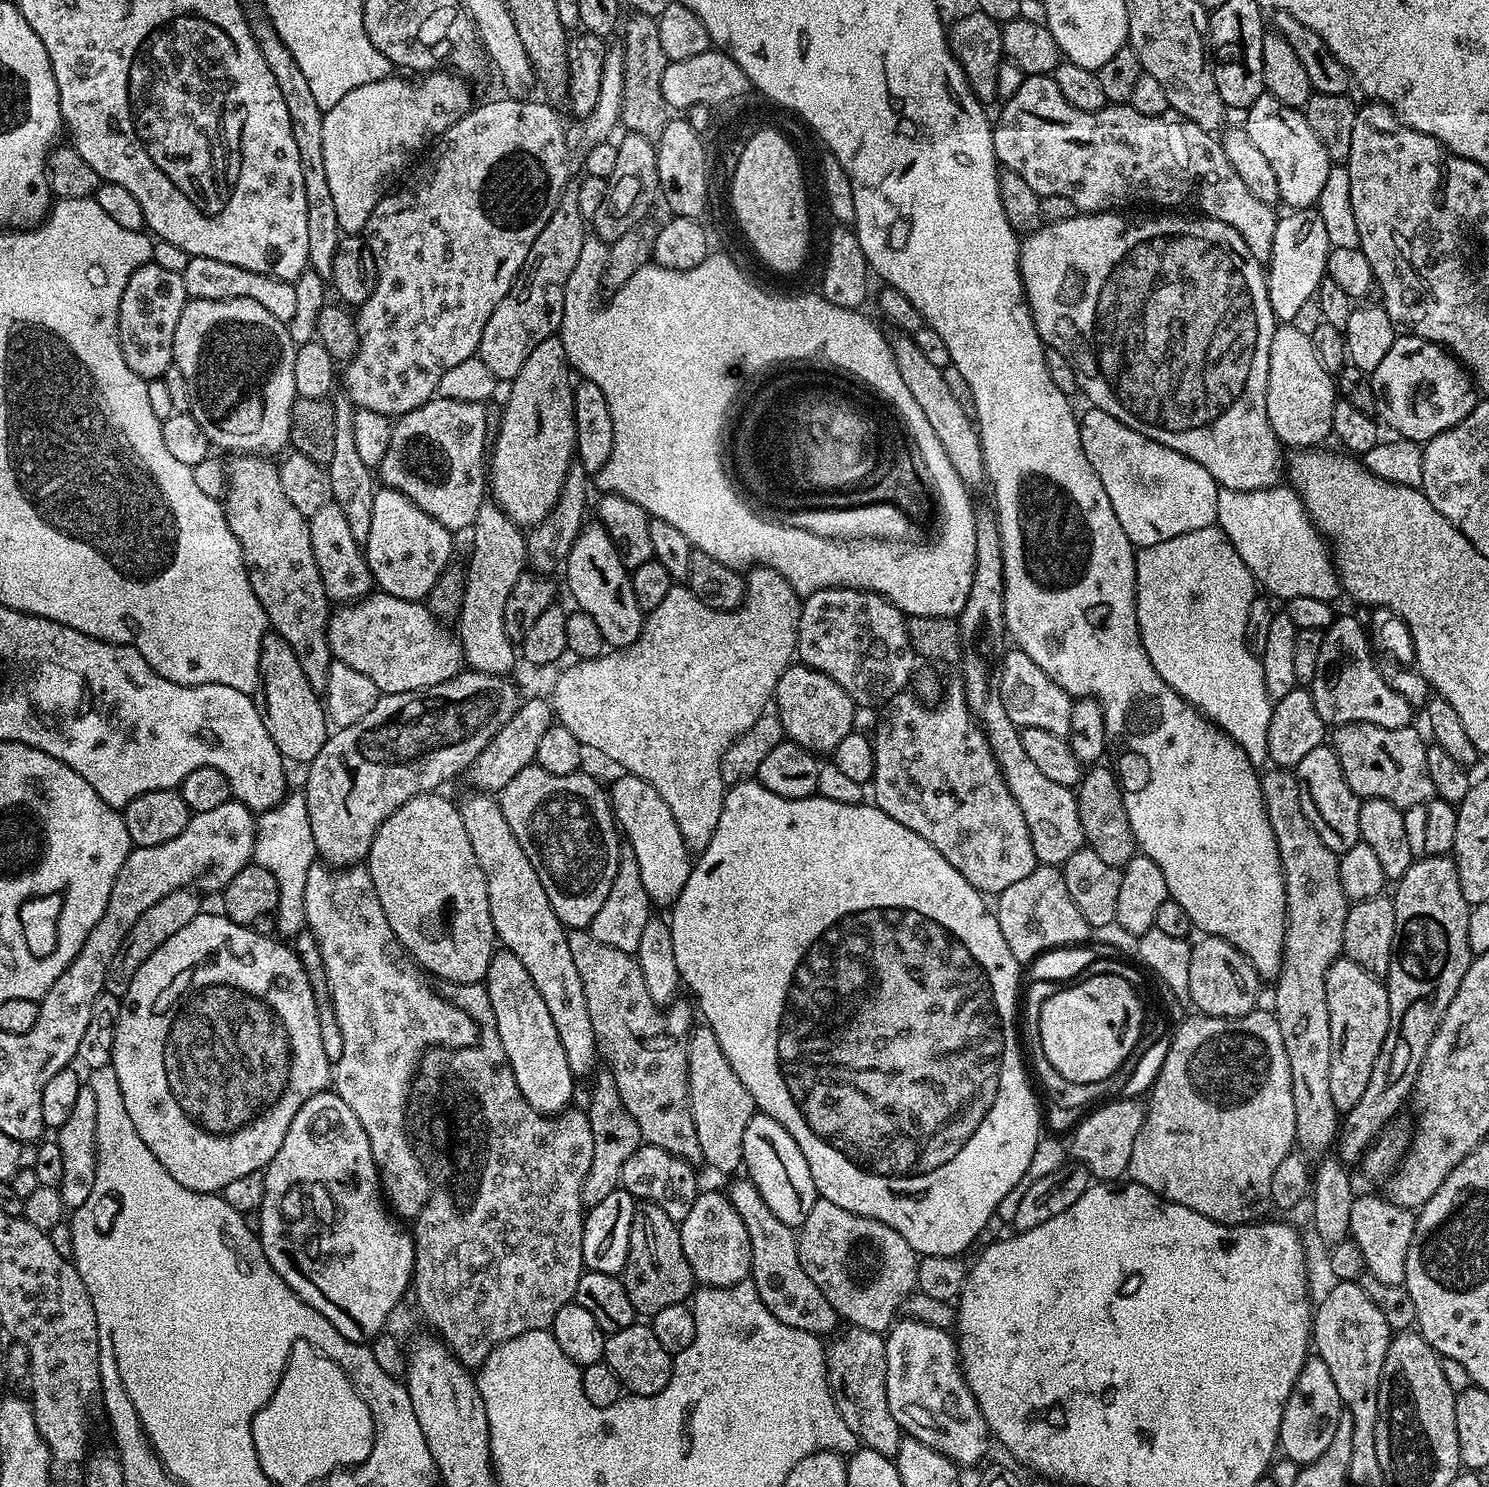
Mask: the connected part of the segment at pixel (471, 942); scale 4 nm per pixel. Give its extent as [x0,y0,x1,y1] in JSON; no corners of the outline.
[366,792,496,984]

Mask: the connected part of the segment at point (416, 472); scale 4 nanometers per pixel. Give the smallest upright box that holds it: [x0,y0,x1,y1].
[378,398,490,534]

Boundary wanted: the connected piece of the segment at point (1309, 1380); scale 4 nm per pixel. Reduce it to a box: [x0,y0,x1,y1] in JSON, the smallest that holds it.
[1279,1355,1345,1466]

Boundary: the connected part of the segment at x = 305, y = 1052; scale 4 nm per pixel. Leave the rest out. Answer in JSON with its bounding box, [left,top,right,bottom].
[111,910,330,1194]

